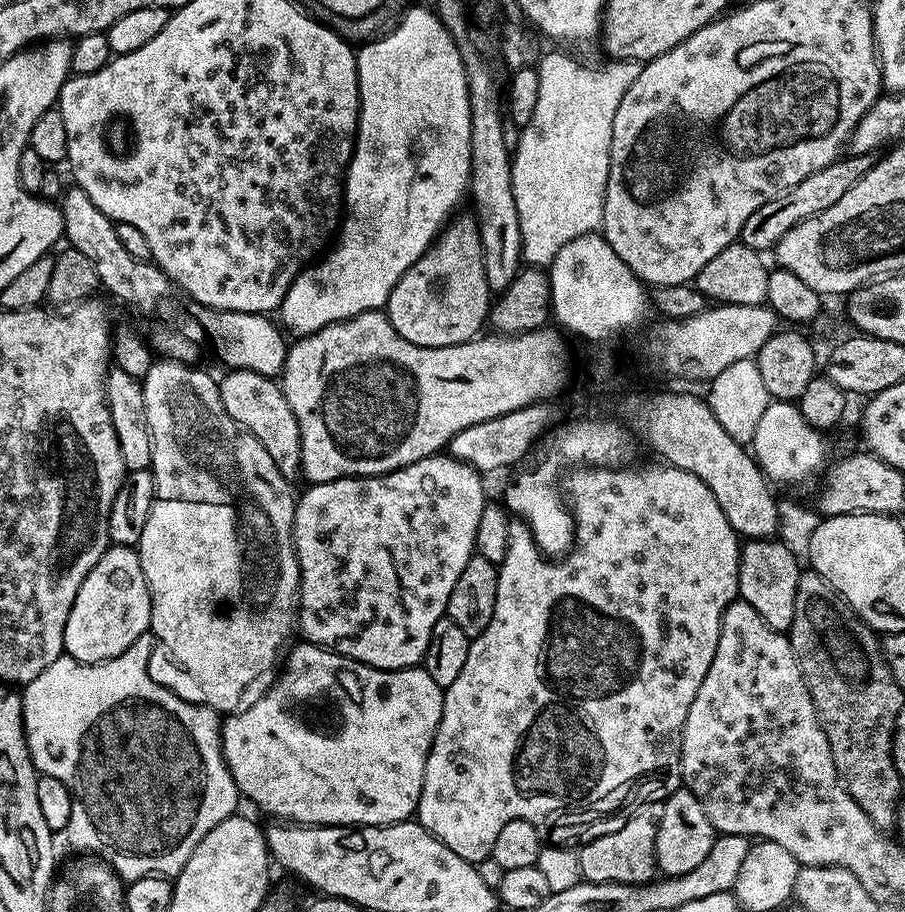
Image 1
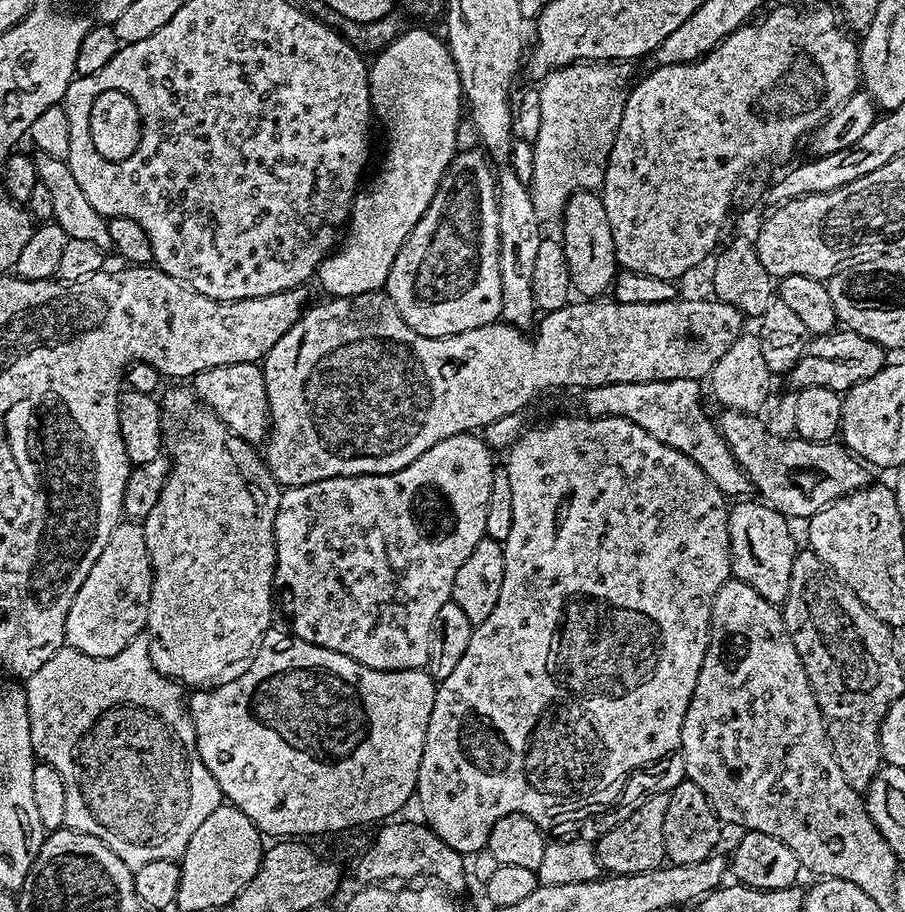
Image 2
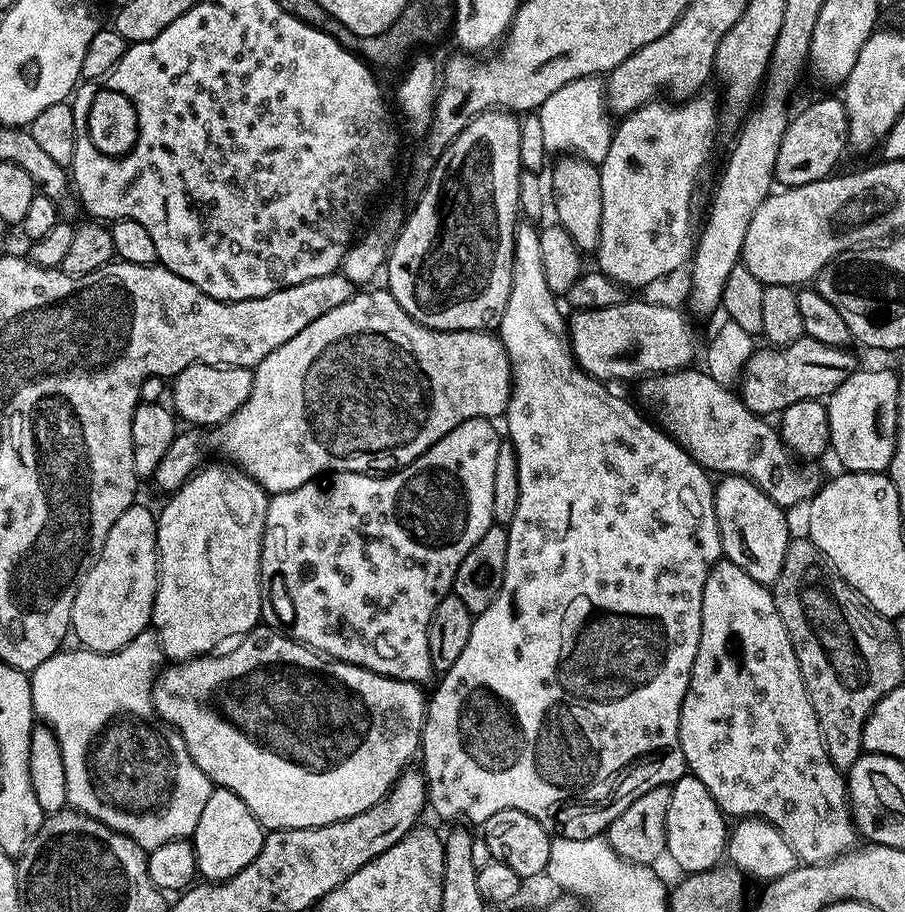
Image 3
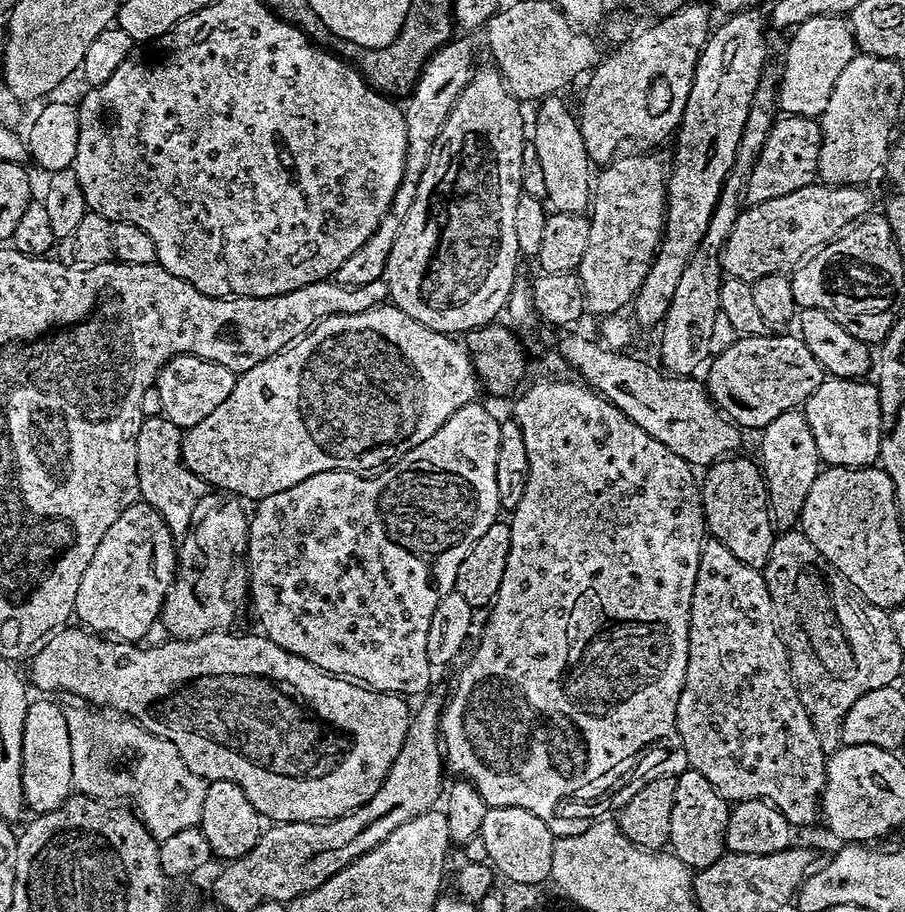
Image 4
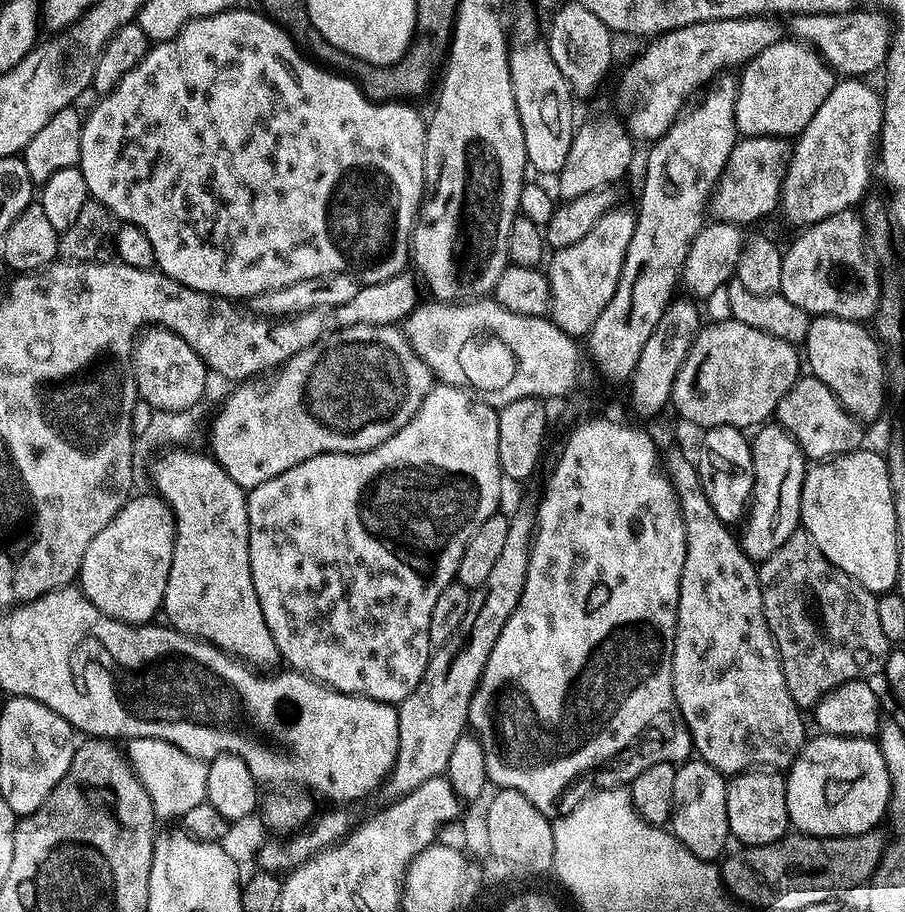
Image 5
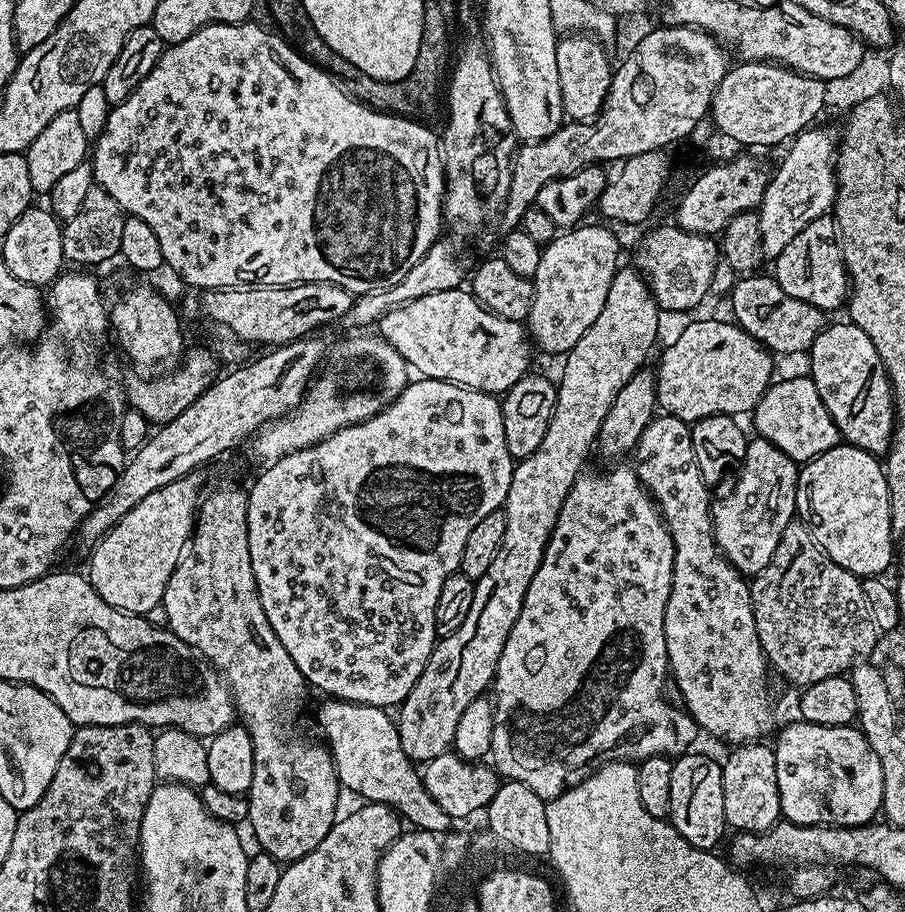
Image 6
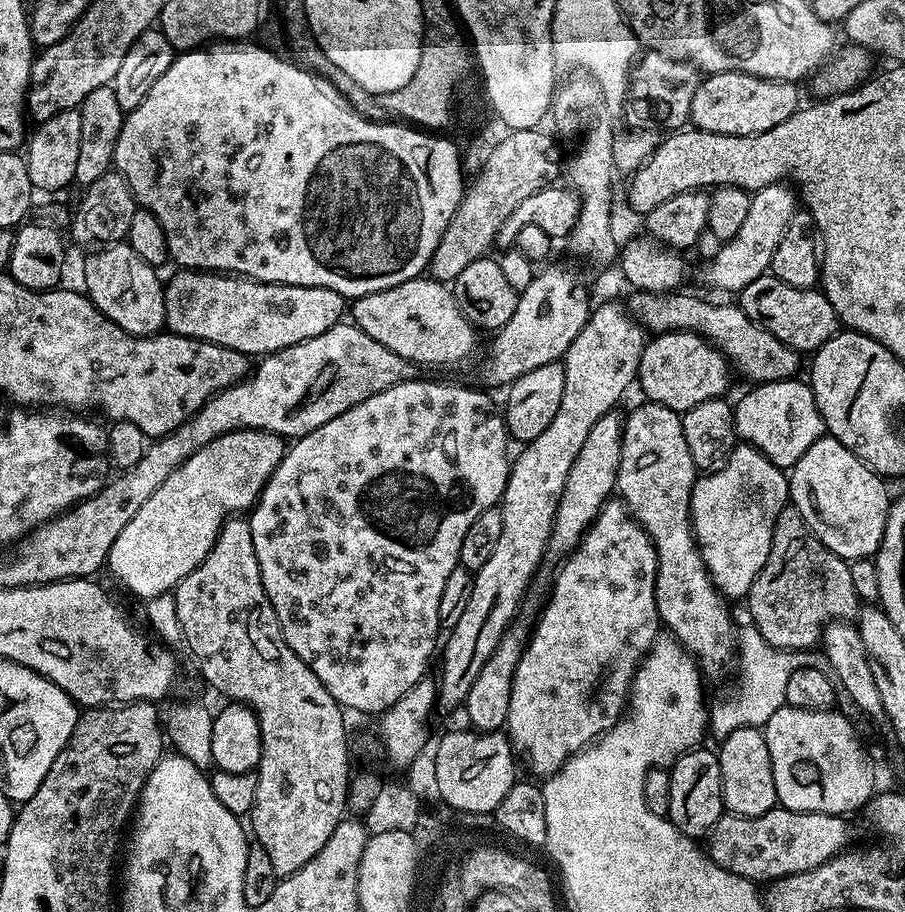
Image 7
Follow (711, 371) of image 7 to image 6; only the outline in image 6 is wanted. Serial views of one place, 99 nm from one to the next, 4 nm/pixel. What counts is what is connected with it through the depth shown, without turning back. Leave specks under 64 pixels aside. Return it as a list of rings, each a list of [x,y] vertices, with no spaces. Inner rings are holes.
[[[696,320],[693,324],[688,324],[676,337],[672,340],[672,345],[665,350],[660,356],[660,365],[655,365],[654,371],[656,374],[656,403],[661,413],[673,416],[679,420],[684,420],[689,426],[696,423],[702,418],[710,418],[711,416],[731,416],[740,418],[740,415],[750,414],[758,406],[758,402],[762,398],[762,394],[766,394],[768,385],[773,383],[774,375],[772,376],[772,360],[773,353],[769,352],[763,344],[759,344],[757,340],[750,334],[746,334],[746,330],[742,330],[739,324],[724,320]]]

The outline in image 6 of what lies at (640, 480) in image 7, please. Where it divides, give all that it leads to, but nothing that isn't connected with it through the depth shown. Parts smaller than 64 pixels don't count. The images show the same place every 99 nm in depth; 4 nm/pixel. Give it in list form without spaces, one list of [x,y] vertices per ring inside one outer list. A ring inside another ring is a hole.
[[[667,414],[657,415],[642,430],[642,438],[636,443],[634,449],[634,467],[636,476],[647,488],[652,499],[656,502],[656,507],[660,509],[660,515],[664,517],[664,525],[670,530],[672,541],[674,542],[674,578],[670,586],[670,598],[666,602],[666,618],[664,619],[664,633],[666,634],[666,654],[668,655],[668,666],[671,677],[675,680],[676,686],[684,698],[683,707],[687,711],[690,720],[697,724],[704,732],[709,732],[712,736],[717,736],[720,740],[725,740],[728,746],[739,746],[742,744],[755,744],[763,741],[764,736],[768,736],[777,727],[776,716],[772,713],[772,696],[768,693],[768,672],[770,665],[764,656],[762,646],[758,642],[758,626],[754,626],[754,610],[752,609],[752,590],[749,581],[740,575],[740,571],[724,557],[723,552],[716,544],[716,535],[712,529],[712,505],[713,501],[708,500],[709,485],[704,483],[702,474],[698,470],[698,458],[694,454],[694,442],[692,441],[692,430],[688,423]]]

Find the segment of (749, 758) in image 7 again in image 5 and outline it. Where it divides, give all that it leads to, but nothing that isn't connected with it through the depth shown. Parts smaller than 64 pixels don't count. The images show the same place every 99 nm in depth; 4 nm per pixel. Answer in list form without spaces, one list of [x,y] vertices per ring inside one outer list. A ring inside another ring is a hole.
[[[776,770],[739,772],[728,780],[726,818],[728,831],[737,845],[753,848],[789,835],[790,821],[786,810],[785,777]]]

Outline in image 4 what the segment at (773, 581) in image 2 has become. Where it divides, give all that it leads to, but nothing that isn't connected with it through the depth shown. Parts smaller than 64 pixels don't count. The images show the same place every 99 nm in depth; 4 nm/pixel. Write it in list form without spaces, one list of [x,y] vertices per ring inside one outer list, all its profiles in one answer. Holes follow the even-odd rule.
[[[729,454],[712,464],[707,465],[705,476],[702,476],[700,497],[704,503],[704,522],[711,539],[720,540],[734,558],[746,562],[752,568],[763,569],[772,544],[777,538],[772,523],[772,510],[768,507],[768,488],[764,484],[764,474],[755,459],[747,460],[741,454]]]

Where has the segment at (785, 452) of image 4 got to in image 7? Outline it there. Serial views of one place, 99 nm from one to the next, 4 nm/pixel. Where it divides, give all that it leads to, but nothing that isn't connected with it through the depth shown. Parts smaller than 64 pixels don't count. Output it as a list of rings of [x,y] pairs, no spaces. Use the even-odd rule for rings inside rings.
[[[743,442],[737,443],[721,468],[697,479],[692,488],[692,527],[710,578],[724,597],[747,597],[754,578],[762,570],[762,566],[766,566],[766,558],[770,554],[774,538],[774,522],[778,522],[778,514],[782,514],[789,500],[785,469],[774,466],[770,458]]]

